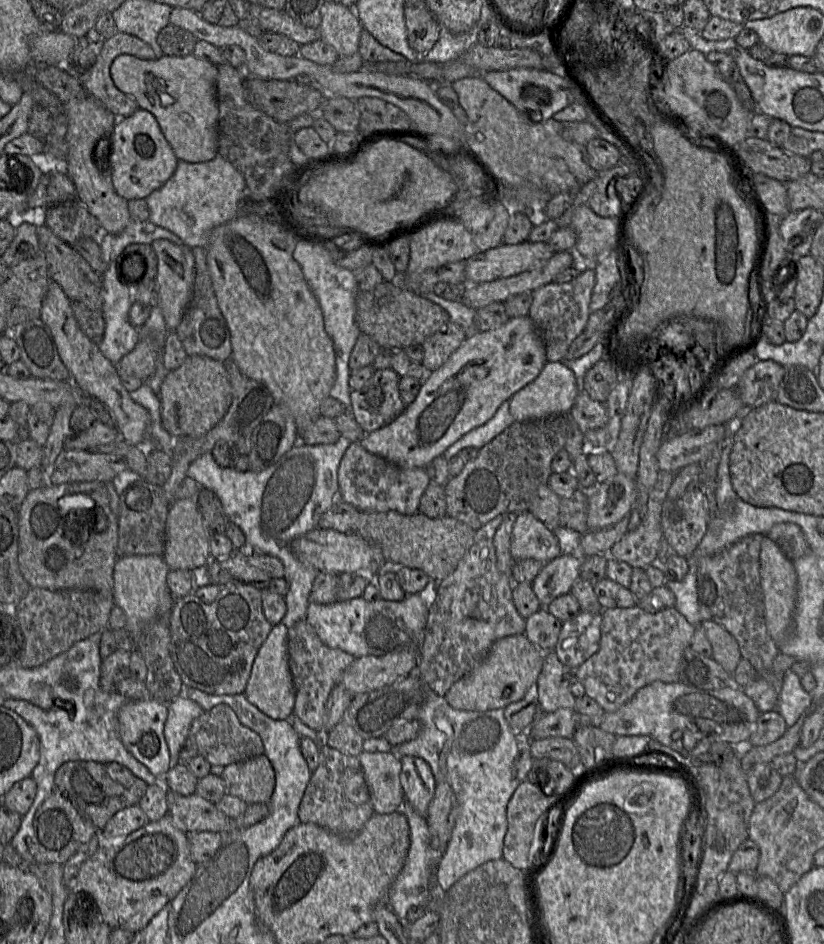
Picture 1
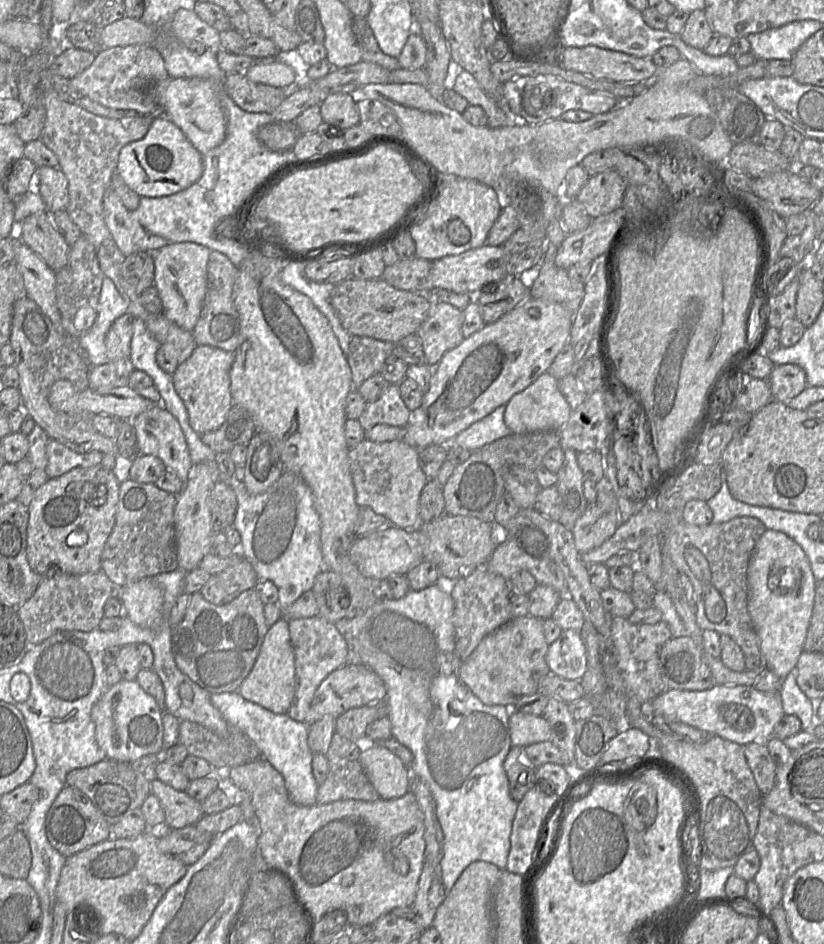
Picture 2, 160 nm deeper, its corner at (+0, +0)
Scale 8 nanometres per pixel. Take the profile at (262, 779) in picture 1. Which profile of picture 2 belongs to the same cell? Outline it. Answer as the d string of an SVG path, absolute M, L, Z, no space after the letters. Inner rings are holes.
M260 757L251 762L232 767L226 770L226 778L233 787L250 796L256 815L256 823L259 827L258 852L270 869L275 869L285 874L293 884L293 890L298 902L315 918L319 920L328 912L343 910L347 915L350 928L364 925L372 925L381 916L390 913L396 907L412 907L419 877L424 865L424 821L422 812L418 806L415 795L408 791L403 796L385 800L378 798L375 801L339 800L327 804L313 804L302 806L293 803L288 796L283 776L266 759Z

